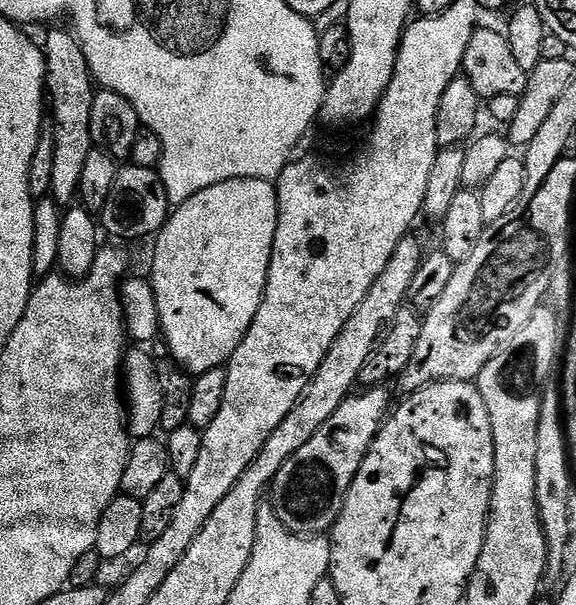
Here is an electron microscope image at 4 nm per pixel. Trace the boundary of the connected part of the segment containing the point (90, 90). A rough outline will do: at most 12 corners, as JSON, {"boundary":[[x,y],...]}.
{"boundary":[[76,34],[42,41],[54,165],[51,198],[80,192],[93,149],[92,73]]}

